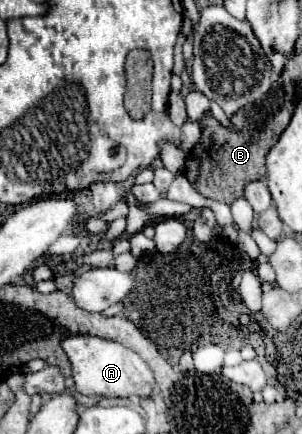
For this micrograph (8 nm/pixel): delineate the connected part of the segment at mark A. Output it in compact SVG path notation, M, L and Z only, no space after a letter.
M77 335L63 339L63 349L73 365L73 379L79 393L97 397L151 397L155 385L153 373L145 361L125 345L91 335Z

